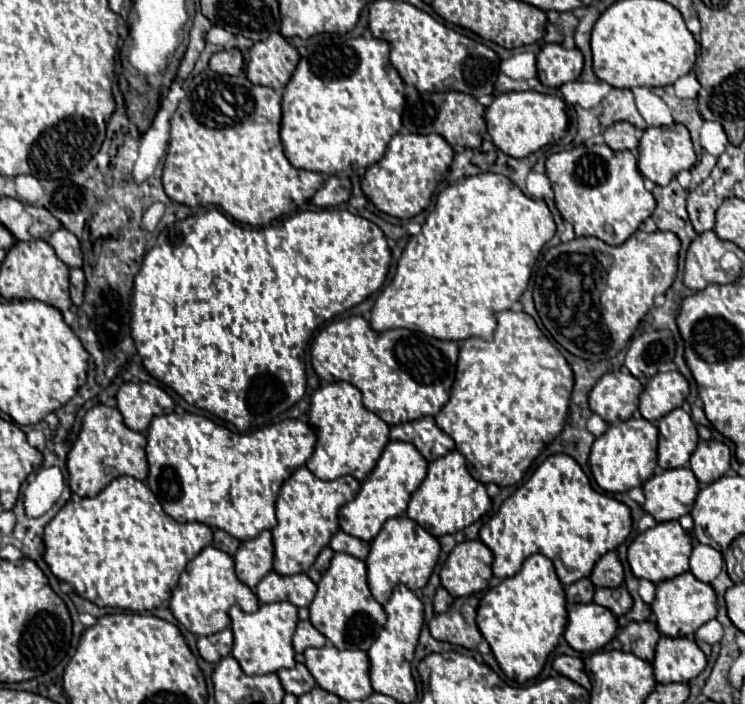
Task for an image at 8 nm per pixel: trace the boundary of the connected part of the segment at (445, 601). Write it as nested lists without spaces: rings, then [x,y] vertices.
[[[439,588],[435,598],[433,598],[433,608],[435,608],[437,614],[441,614],[441,612],[445,612],[449,608],[451,602],[453,602],[453,596],[445,588]]]

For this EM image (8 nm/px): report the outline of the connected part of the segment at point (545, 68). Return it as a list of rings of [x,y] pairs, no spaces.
[[[545,44],[537,54],[537,76],[541,84],[559,88],[563,82],[573,82],[583,70],[583,54],[573,48],[567,50],[561,44]]]

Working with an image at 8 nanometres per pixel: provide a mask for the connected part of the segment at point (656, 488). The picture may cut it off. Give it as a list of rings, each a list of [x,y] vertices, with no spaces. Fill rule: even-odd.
[[[671,468],[671,470],[663,470],[659,474],[655,474],[651,480],[647,480],[643,484],[643,492],[645,492],[645,504],[643,508],[657,520],[657,522],[667,522],[667,520],[679,520],[683,514],[689,514],[695,498],[699,494],[699,482],[695,478],[695,474],[691,472],[691,468]]]

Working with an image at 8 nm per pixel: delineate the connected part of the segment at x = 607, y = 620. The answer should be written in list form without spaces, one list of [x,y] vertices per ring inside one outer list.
[[[595,602],[573,604],[569,606],[565,638],[577,652],[595,652],[613,640],[617,628],[619,624],[611,610]]]

